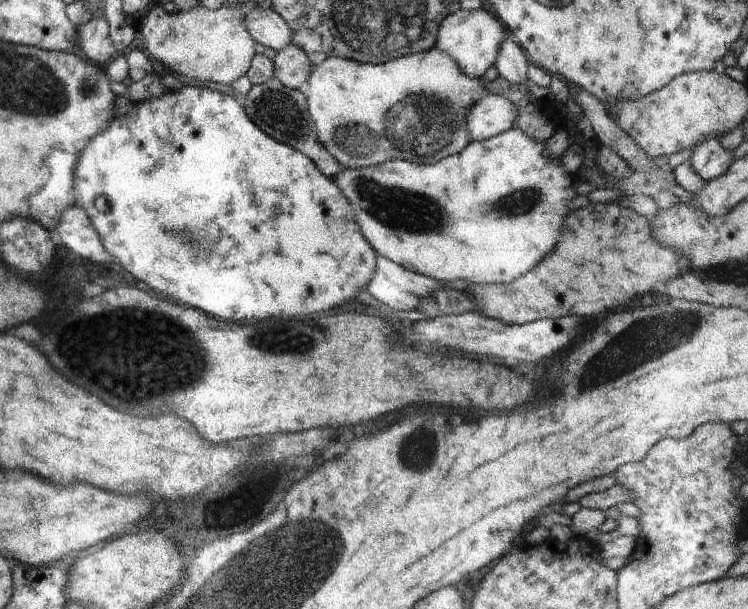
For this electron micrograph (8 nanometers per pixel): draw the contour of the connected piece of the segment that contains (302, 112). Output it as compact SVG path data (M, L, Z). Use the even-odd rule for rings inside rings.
M272 77L268 82L252 85L247 94L244 110L250 120L264 134L305 154L312 162L315 162L318 170L321 170L326 178L332 179L344 170L344 167L334 158L333 154L330 154L330 151L319 139L314 119L307 107L307 98L303 89L288 88L276 77ZM270 90L272 90L272 96L270 96Z

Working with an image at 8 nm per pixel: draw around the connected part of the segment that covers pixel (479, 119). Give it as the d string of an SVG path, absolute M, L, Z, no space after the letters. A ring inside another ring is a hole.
M486 93L471 106L469 115L467 116L467 127L473 136L471 140L482 142L498 136L514 127L518 117L519 110L510 99L504 98L502 95Z

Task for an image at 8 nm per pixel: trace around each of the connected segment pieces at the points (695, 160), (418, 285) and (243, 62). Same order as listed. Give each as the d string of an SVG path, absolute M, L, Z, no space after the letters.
M710 137L692 148L691 167L706 182L727 173L732 164L732 150L722 147L719 138Z
M377 257L376 270L364 290L392 311L417 310L424 298L446 288L441 281L402 268L386 257Z
M223 4L218 9L202 5L187 11L168 13L164 7L151 8L142 16L138 45L178 74L198 80L231 84L247 74L256 55L256 41L247 29L246 14Z

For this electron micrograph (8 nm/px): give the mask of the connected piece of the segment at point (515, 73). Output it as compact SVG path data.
M504 36L494 64L499 76L508 80L509 83L526 84L526 80L529 79L529 64L521 45L516 43L512 37Z

